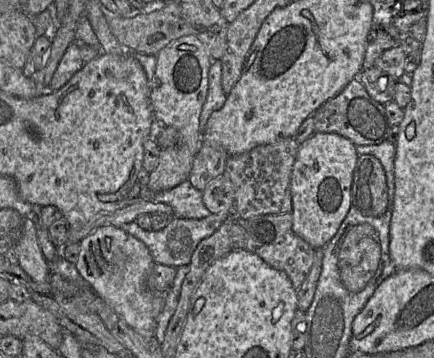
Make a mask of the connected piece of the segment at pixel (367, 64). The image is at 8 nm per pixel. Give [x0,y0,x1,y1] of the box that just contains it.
[363,23,402,69]

